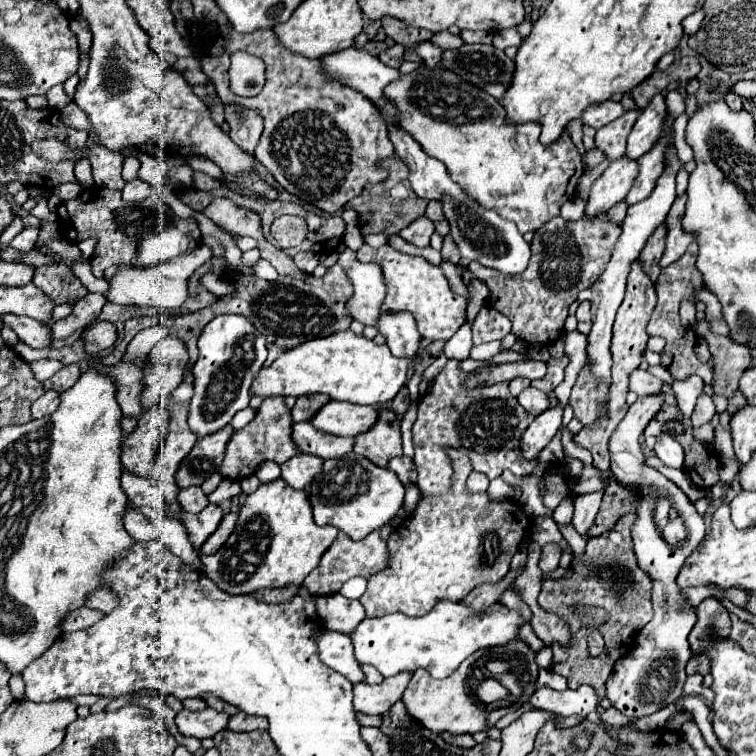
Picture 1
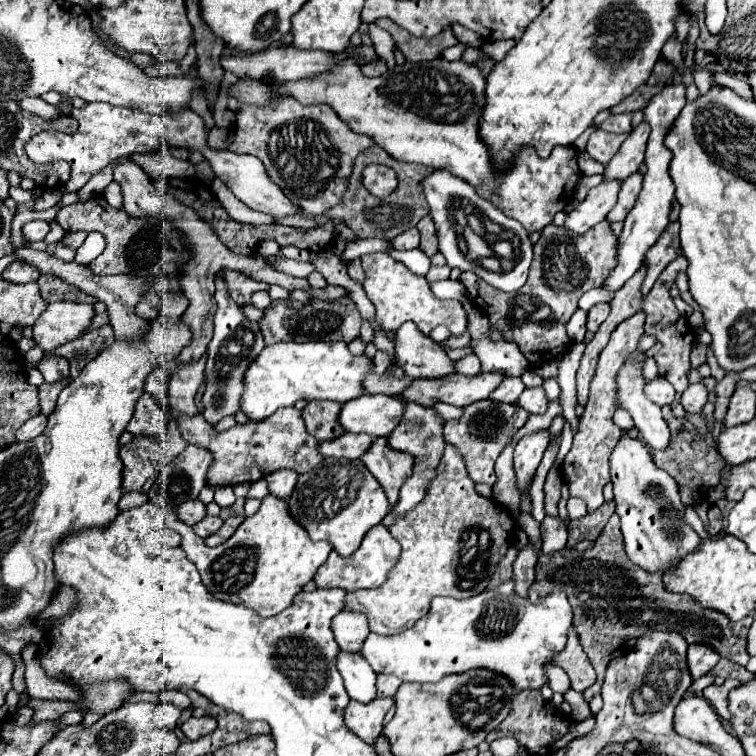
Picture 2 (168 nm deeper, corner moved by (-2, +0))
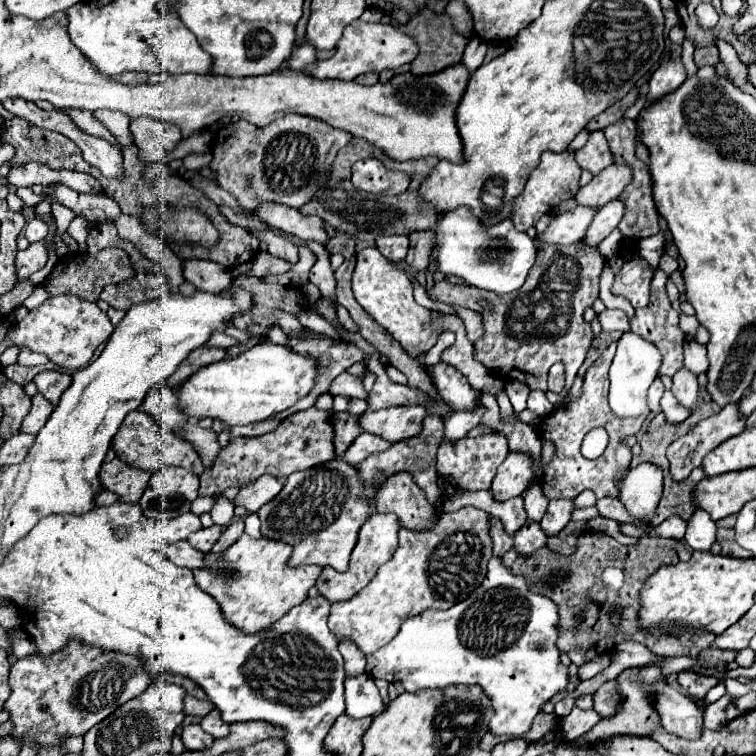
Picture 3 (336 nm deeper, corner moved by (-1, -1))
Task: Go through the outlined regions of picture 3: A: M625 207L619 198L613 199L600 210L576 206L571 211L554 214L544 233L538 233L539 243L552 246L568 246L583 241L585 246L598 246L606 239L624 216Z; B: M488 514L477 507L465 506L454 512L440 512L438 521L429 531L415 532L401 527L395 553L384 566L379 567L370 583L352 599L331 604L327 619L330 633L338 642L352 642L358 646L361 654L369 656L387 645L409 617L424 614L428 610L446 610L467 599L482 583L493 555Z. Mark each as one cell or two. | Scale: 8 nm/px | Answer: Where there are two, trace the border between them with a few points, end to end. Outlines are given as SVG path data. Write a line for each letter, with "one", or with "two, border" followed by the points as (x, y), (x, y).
A: two, border (596, 210), (584, 232), (583, 240)
B: one

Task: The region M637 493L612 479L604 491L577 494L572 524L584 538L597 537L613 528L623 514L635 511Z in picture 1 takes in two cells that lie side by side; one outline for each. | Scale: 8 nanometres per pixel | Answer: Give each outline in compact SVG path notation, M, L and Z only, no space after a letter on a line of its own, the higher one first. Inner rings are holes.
M612 479L604 489L598 514L595 517L590 529L587 530L587 537L593 538L605 534L613 528L615 522L623 514L635 511L638 503L637 493L622 486L617 479Z
M604 491L591 492L588 494L577 494L574 496L575 510L572 524L574 529L584 538L598 514Z

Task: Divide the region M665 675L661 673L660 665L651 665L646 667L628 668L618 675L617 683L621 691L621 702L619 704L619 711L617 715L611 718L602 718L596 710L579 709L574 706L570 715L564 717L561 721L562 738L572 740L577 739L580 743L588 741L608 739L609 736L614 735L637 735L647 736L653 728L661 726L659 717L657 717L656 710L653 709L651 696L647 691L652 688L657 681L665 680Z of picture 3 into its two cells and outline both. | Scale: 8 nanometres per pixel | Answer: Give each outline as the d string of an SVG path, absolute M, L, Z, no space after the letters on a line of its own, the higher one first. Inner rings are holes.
M651 665L646 667L628 668L618 675L617 683L621 691L621 702L617 715L611 718L603 718L592 730L580 736L579 742L586 743L588 741L608 739L614 735L637 735L647 736L653 728L661 726L656 710L653 709L651 696L647 691L652 688L657 681L665 680L665 675L661 673L660 665Z
M574 706L570 715L561 720L563 722L561 727L562 738L579 740L580 736L592 730L602 719L594 708L583 710Z

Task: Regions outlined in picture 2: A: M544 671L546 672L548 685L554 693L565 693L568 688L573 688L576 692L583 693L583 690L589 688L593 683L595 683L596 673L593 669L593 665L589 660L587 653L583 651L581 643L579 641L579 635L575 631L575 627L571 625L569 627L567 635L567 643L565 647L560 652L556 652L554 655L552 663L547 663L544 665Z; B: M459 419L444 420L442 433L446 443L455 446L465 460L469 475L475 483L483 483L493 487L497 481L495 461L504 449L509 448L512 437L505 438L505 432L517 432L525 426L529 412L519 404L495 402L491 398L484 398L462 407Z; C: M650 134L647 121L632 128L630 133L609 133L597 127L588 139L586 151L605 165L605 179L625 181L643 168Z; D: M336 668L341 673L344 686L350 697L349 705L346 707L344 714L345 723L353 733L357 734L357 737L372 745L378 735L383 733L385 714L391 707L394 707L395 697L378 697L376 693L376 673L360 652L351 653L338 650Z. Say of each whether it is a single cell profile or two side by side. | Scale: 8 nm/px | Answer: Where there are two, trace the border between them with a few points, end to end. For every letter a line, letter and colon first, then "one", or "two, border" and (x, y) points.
A: two, border (552, 663), (554, 662), (565, 672), (570, 686)
B: one
C: two, border (630, 133), (618, 149), (605, 165)
D: two, border (377, 697), (366, 702), (350, 699)

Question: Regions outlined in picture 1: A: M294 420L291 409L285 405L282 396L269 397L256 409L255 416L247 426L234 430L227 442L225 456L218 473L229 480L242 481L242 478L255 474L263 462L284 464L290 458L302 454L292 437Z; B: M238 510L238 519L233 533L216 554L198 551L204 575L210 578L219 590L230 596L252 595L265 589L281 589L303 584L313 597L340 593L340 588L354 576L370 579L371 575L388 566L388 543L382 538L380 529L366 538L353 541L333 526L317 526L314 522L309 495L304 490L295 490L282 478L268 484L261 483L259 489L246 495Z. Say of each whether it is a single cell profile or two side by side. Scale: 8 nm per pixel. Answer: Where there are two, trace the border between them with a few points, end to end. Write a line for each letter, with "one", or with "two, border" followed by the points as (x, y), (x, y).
A: one
B: two, border (339, 533), (322, 554), (318, 564), (304, 578), (303, 583)

